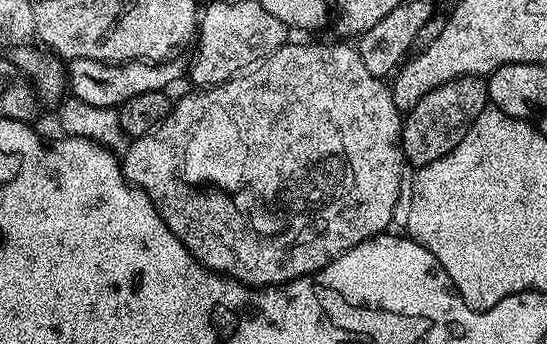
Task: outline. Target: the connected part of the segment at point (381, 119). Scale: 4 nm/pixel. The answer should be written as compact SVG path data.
M294 41L287 42L286 46L274 55L267 55L264 62L259 63L257 67L241 74L236 79L230 79L227 83L219 83L216 87L208 87L205 89L191 90L191 95L186 95L182 100L175 102L171 106L168 117L164 117L164 121L155 127L153 131L149 133L143 133L133 140L134 143L126 151L126 159L121 160L122 174L130 180L131 184L139 189L150 198L156 205L156 209L160 213L160 217L168 225L168 229L172 229L172 233L178 238L181 243L186 246L188 253L193 259L198 260L210 271L217 271L219 275L226 275L230 279L237 279L240 283L245 283L247 287L272 287L279 283L288 283L291 279L294 279L294 273L300 271L300 267L292 267L290 263L282 263L282 247L270 247L270 235L268 235L268 227L266 227L266 209L272 209L274 203L278 203L276 199L280 197L296 197L296 195L306 195L306 197L332 197L332 195L340 195L340 197L348 197L348 239L359 239L360 242L368 241L374 238L376 235L383 234L387 230L386 226L391 226L394 223L394 210L397 207L397 199L400 197L400 181L401 173L404 170L404 160L402 158L402 125L404 122L403 116L400 114L398 106L394 103L394 98L390 92L390 87L387 86L379 76L368 73L367 67L364 65L364 61L360 61L360 53L357 46L350 45L345 47L342 43L294 43Z

